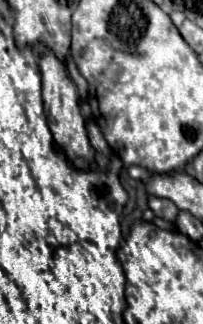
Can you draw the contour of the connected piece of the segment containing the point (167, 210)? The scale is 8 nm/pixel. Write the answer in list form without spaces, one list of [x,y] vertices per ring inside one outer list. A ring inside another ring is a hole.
[[[150,195],[150,197],[148,197],[148,207],[154,211],[156,217],[162,217],[162,219],[166,219],[166,221],[176,221],[178,207],[176,207],[170,199],[162,199],[162,197]]]

